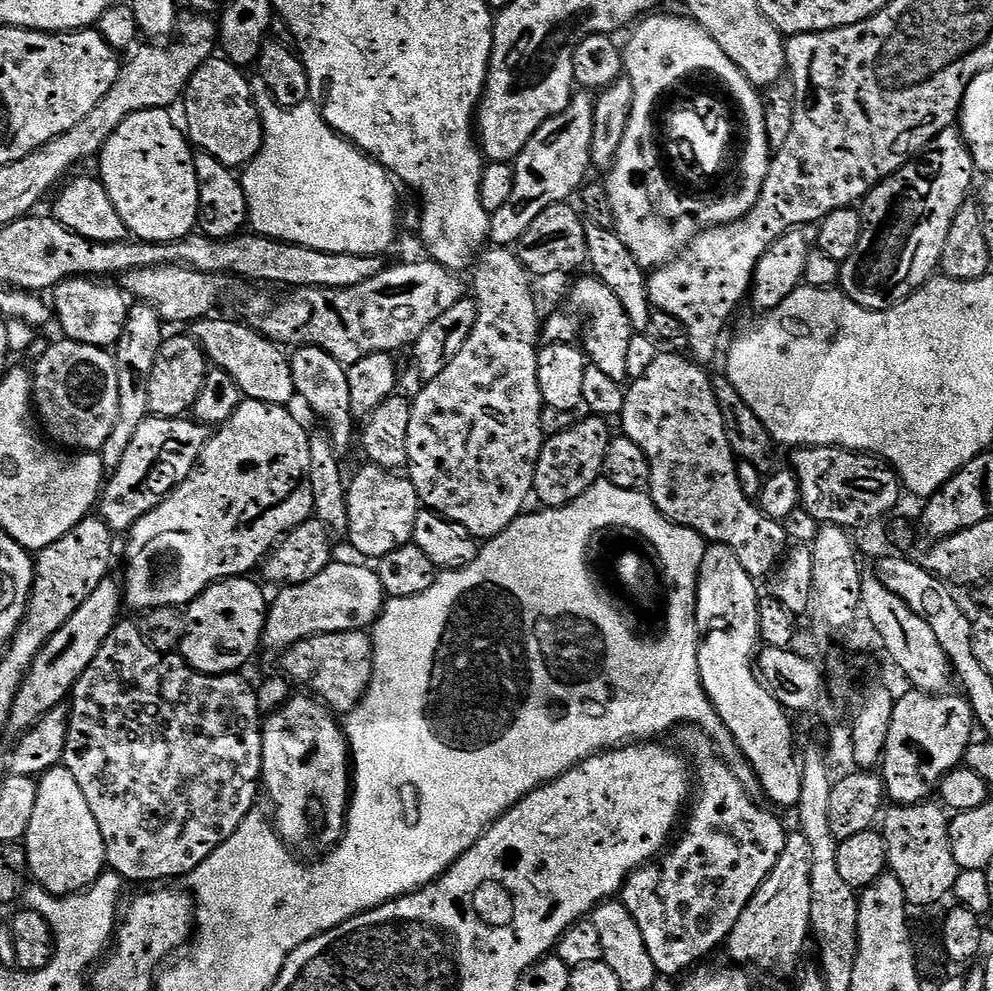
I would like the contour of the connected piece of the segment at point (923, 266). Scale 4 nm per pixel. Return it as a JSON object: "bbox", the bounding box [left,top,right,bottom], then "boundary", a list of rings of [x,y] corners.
{"bbox":[908,127,976,288],"boundary":[[[955,127],[947,128],[939,133],[932,146],[938,152],[938,174],[933,180],[928,194],[923,197],[925,202],[925,215],[918,223],[918,232],[914,234],[914,238],[910,240],[910,250],[908,256],[912,262],[912,272],[910,272],[910,280],[912,284],[916,284],[919,288],[928,283],[935,275],[940,265],[940,258],[944,252],[944,246],[948,233],[960,210],[962,204],[969,197],[968,192],[973,178],[976,178],[976,163],[973,156],[969,152],[969,148],[963,137]]]}

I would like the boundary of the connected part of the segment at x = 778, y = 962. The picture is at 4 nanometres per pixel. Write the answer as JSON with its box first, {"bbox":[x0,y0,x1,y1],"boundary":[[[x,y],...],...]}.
{"bbox":[726,852,811,968],"boundary":[[[792,852],[784,864],[778,863],[769,874],[764,885],[754,894],[754,898],[742,910],[734,930],[726,941],[726,949],[733,956],[731,959],[737,965],[749,966],[753,964],[756,968],[784,968],[791,962],[792,956],[796,956],[804,948],[804,943],[810,940],[811,922],[811,868],[809,862],[800,852]]]}

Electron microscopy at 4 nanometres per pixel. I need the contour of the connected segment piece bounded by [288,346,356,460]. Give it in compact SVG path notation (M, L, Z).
M314 346L295 347L288 357L291 366L289 376L291 387L293 384L311 410L324 420L336 457L344 460L354 442L354 423L356 423L356 417L352 412L347 369L328 352Z

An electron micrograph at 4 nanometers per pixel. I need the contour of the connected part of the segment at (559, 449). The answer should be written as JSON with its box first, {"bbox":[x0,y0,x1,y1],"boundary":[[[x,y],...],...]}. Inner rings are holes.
{"bbox":[532,415,612,508],"boundary":[[[587,415],[588,418],[566,427],[564,430],[545,439],[536,459],[535,474],[532,479],[532,489],[535,499],[539,499],[546,508],[564,507],[576,497],[580,497],[603,471],[604,458],[612,437],[605,419],[597,415]]]}

